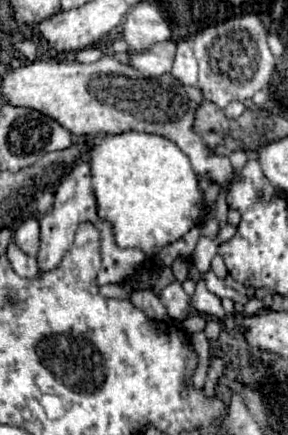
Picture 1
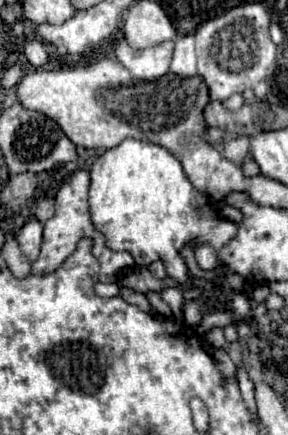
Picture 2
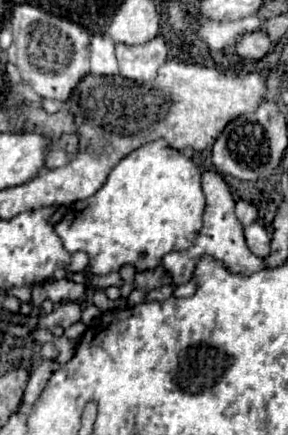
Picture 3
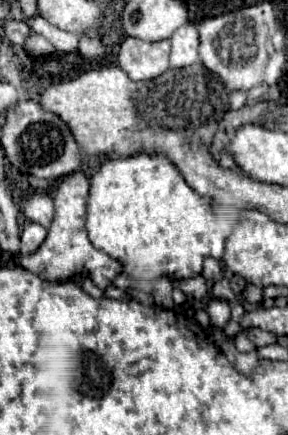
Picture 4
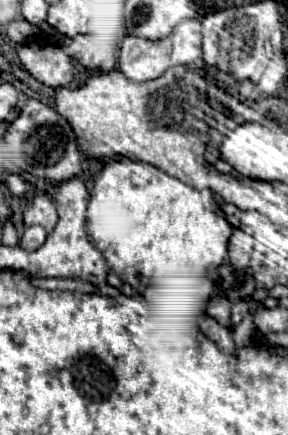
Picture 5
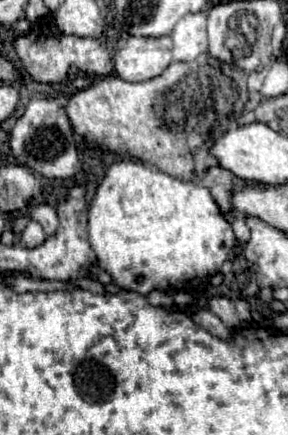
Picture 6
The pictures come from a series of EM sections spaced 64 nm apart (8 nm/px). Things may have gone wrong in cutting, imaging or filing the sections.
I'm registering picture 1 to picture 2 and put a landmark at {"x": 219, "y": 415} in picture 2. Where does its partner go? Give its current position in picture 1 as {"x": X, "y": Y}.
{"x": 209, "y": 411}

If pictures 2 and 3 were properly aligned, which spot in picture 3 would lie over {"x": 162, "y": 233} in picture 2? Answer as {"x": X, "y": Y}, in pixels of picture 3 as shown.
{"x": 123, "y": 232}

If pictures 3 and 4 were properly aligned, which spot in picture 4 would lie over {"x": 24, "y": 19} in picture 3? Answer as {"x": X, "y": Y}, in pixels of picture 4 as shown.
{"x": 260, "y": 18}

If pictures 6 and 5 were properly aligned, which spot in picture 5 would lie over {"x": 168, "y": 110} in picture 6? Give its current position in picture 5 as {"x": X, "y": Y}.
{"x": 169, "y": 111}

